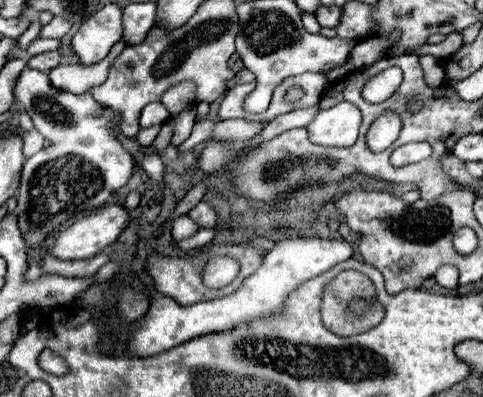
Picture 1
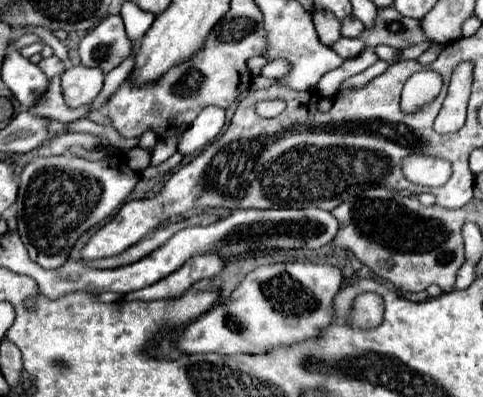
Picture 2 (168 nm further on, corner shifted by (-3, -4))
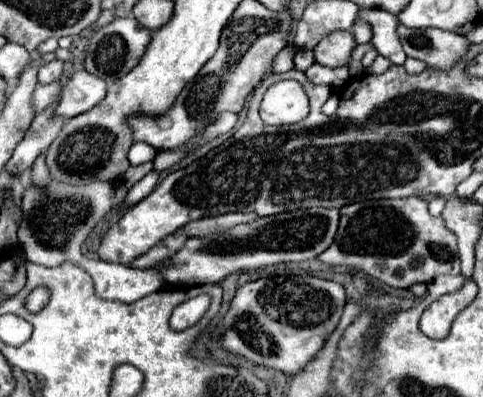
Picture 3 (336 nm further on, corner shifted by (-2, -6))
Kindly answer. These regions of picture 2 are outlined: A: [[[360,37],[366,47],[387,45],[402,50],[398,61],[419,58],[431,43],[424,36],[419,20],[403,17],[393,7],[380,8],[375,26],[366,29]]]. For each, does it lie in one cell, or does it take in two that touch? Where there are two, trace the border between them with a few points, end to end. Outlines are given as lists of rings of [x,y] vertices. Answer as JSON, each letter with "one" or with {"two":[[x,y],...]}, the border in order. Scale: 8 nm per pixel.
{"A":{"two":[[429,43],[424,42],[421,45],[405,47],[402,50]]}}

